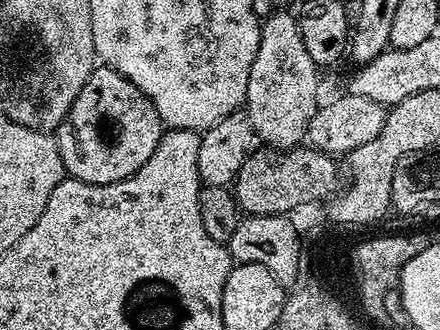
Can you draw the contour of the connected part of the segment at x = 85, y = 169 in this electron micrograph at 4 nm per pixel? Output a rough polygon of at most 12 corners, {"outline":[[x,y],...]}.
{"outline":[[94,67],[55,130],[66,173],[133,176],[155,154],[155,106]]}

